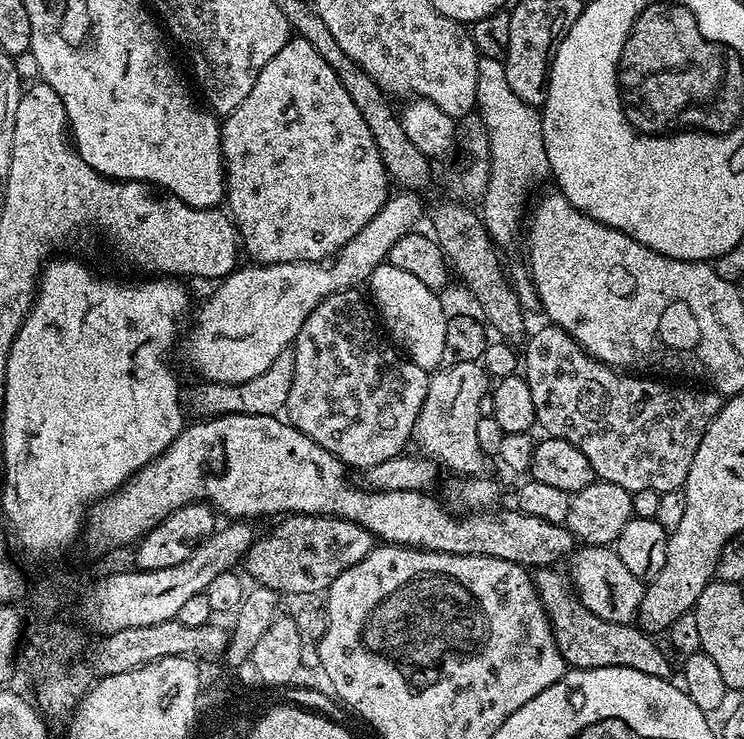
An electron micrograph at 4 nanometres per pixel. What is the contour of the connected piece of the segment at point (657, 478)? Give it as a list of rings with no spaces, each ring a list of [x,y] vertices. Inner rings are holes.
[[[556,325],[547,327],[538,329],[533,336],[531,333],[522,348],[522,375],[534,397],[537,425],[541,429],[544,427],[548,436],[570,442],[570,446],[578,446],[578,450],[586,454],[597,477],[614,482],[614,486],[622,486],[622,490],[634,493],[649,488],[662,493],[683,489],[698,442],[702,442],[710,422],[714,422],[720,409],[720,393],[675,388],[672,384],[663,384],[660,378],[647,380],[649,377],[644,374],[625,374],[601,360],[595,360],[572,336]]]

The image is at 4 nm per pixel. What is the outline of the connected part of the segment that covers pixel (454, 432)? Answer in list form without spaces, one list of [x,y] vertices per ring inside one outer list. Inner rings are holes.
[[[480,360],[449,364],[433,371],[414,433],[415,443],[424,447],[421,448],[423,455],[432,457],[445,469],[464,472],[460,474],[465,477],[481,475],[485,471],[486,457],[478,446],[478,422],[482,415],[480,403],[483,400],[485,403],[489,392],[490,377]]]

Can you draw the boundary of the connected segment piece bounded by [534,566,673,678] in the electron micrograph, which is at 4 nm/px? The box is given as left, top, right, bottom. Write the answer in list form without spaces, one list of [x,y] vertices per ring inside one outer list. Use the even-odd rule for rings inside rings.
[[[555,567],[537,568],[534,572],[536,593],[548,615],[552,633],[565,665],[574,668],[629,668],[651,676],[671,677],[672,664],[649,633],[632,624],[615,624],[590,614],[582,606],[580,595],[567,575]]]

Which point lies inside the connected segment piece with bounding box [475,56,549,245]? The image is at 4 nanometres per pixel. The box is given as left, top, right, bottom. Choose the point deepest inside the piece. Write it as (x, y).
(517, 159)

